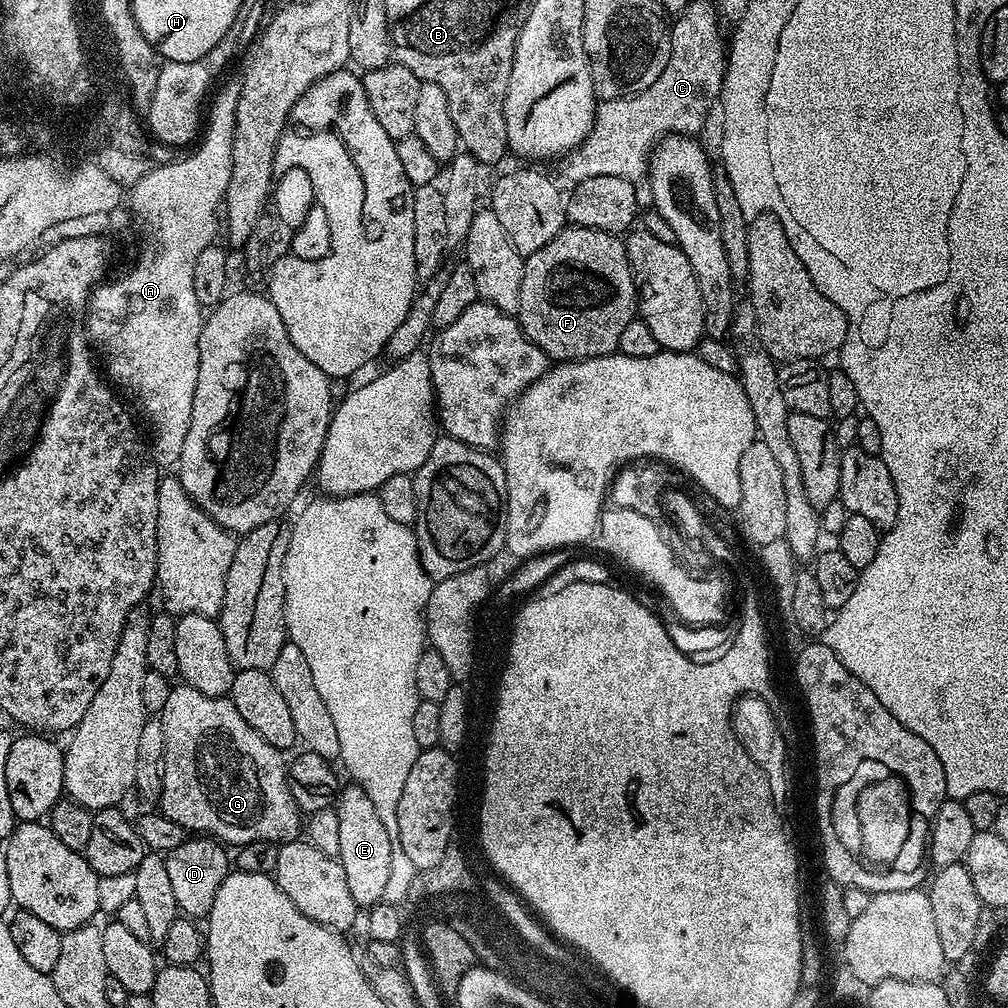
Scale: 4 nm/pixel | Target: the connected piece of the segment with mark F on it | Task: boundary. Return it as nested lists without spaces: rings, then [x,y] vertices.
[[[566,226],[553,240],[546,242],[542,250],[530,254],[524,261],[518,319],[530,342],[541,348],[549,361],[611,356],[618,349],[618,337],[622,335],[626,322],[633,320],[637,312],[628,246],[617,233]]]

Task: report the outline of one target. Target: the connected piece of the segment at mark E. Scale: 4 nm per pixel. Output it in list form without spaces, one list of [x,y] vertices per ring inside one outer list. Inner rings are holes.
[[[356,782],[349,785],[349,788],[348,785],[341,787],[334,805],[340,835],[338,859],[346,870],[346,882],[350,886],[350,894],[354,894],[354,902],[361,909],[367,910],[384,900],[386,878],[390,878],[390,858],[394,854],[394,842],[390,834],[386,834],[386,826],[382,826],[382,821],[374,810],[374,802],[370,802],[366,790]]]

